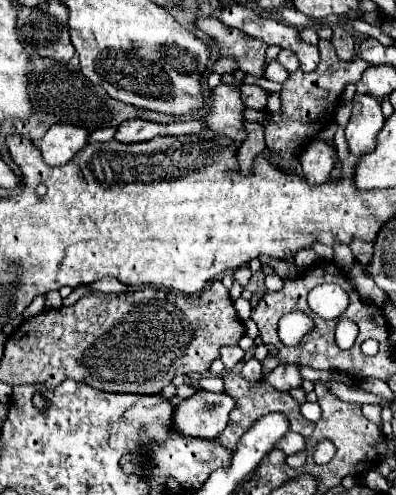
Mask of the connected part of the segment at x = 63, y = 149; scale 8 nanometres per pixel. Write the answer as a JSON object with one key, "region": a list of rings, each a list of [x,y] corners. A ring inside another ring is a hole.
{"region":[[[52,125],[44,139],[40,141],[40,151],[44,161],[50,165],[64,165],[68,163],[78,151],[86,147],[88,131],[76,125]]]}

